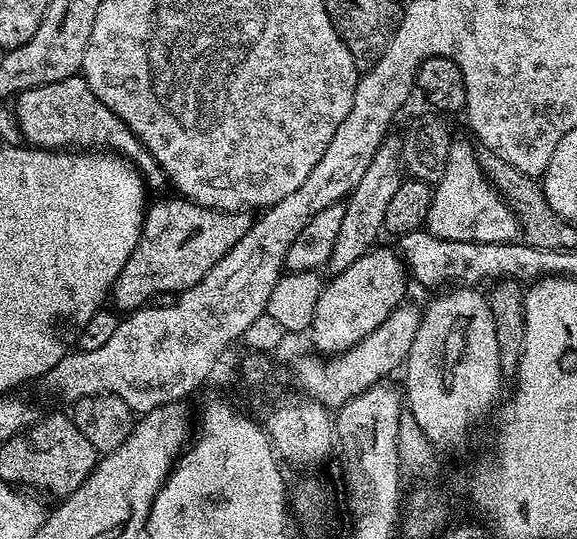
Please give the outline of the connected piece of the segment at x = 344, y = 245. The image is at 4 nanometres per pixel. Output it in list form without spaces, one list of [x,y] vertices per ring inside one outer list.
[[[389,136],[384,139],[378,152],[374,152],[374,160],[370,160],[370,168],[366,168],[366,176],[358,180],[358,184],[344,202],[344,215],[338,231],[338,240],[334,243],[334,252],[330,252],[330,260],[326,267],[329,275],[335,276],[346,272],[346,268],[350,268],[354,260],[358,260],[377,245],[376,237],[384,230],[386,207],[394,197],[394,192],[398,192],[402,181],[401,143],[394,138]]]

